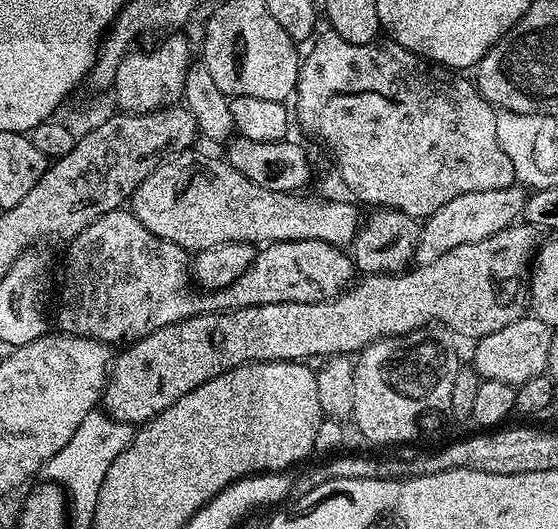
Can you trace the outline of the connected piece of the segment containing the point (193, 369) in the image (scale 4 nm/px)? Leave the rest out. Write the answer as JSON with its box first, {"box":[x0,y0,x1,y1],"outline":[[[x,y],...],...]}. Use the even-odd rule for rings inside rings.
{"box":[103,225,539,423],"outline":[[[510,225],[491,237],[483,237],[483,241],[447,249],[443,257],[414,266],[404,273],[366,274],[362,283],[354,282],[333,299],[324,299],[318,303],[264,303],[234,311],[211,311],[207,315],[196,315],[155,329],[150,335],[130,342],[124,348],[126,351],[118,359],[116,356],[112,360],[109,378],[105,380],[103,410],[120,423],[148,423],[163,413],[163,409],[175,405],[179,397],[236,367],[258,361],[305,361],[308,355],[352,356],[380,339],[428,328],[432,319],[442,323],[437,324],[442,328],[450,327],[445,329],[454,336],[466,335],[470,341],[479,340],[484,335],[503,329],[503,325],[511,325],[517,319],[526,318],[527,268],[534,262],[539,247],[537,235],[539,231],[536,227]]]}

